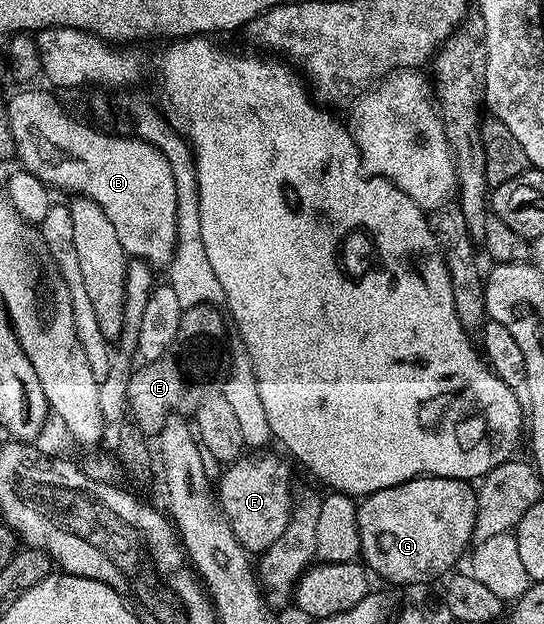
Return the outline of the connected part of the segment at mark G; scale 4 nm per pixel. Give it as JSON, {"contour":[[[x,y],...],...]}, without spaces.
{"contour":[[[429,475],[410,479],[396,487],[386,487],[366,496],[358,504],[362,562],[374,574],[376,571],[381,578],[388,579],[391,583],[427,583],[438,575],[446,576],[452,570],[450,567],[462,557],[463,550],[465,555],[472,546],[471,534],[475,528],[477,513],[476,494],[476,488],[466,479]]]}

